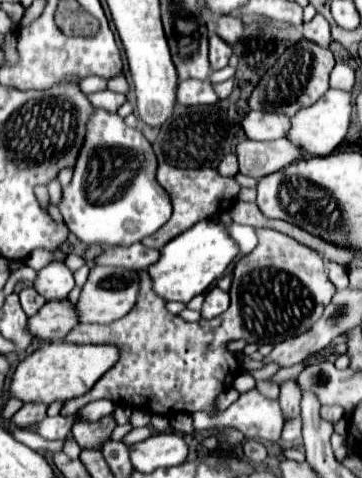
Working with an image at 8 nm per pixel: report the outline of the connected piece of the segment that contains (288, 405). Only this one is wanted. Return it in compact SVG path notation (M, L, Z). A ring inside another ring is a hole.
M289 380L289 382L281 384L279 404L281 404L285 420L291 420L291 418L299 416L299 402L301 402L301 394L299 394L299 388L295 386L295 382Z

